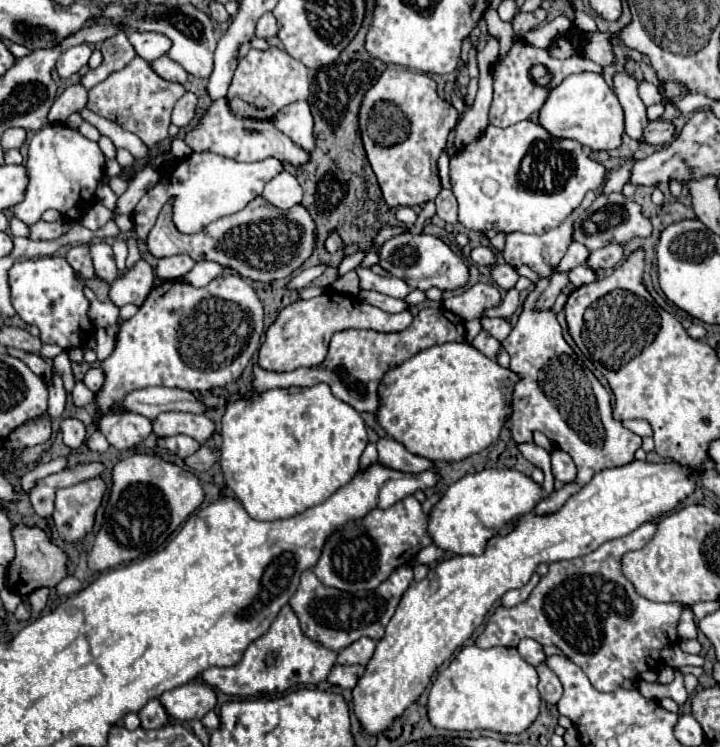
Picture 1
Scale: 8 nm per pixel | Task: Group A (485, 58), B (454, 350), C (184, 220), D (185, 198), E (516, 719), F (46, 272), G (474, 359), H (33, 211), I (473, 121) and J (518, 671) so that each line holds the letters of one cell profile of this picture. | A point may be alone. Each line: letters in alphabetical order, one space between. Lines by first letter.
A I
B G
C D
E J
F
H

